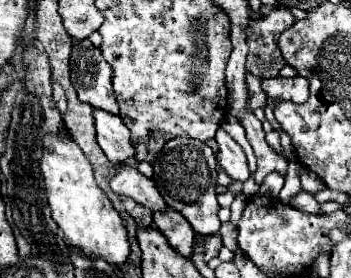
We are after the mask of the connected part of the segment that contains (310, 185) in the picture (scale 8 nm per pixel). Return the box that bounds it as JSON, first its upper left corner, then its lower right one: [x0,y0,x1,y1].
[300,167,324,195]

